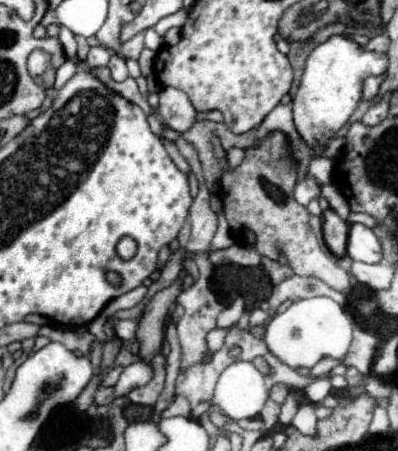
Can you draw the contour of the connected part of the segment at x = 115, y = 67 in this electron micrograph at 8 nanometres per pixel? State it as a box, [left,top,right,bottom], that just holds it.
[110,56,128,82]

